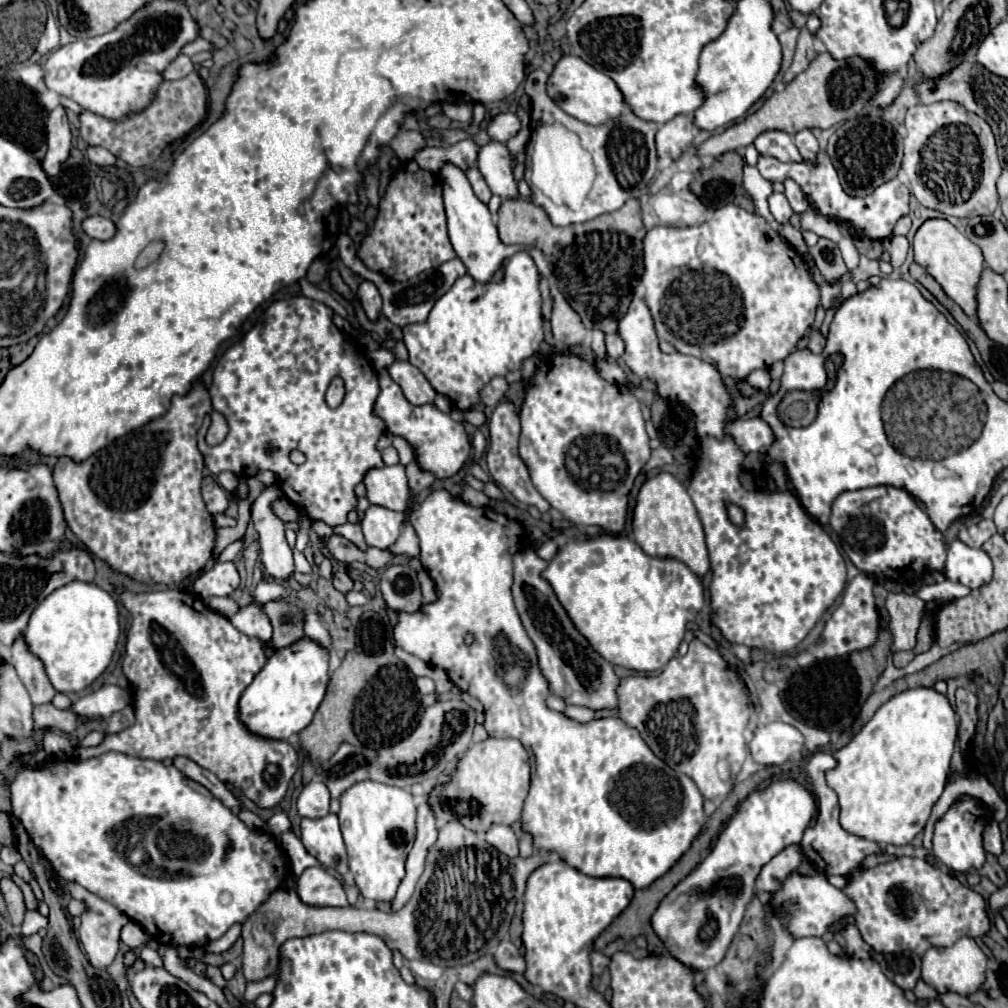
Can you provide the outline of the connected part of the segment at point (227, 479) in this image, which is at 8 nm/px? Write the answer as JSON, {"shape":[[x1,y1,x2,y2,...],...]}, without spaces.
{"shape":[[220,472,220,474,218,474,218,484,220,484,224,490,234,492,234,490,238,488,238,478,236,478,236,474,232,474,232,472]]}

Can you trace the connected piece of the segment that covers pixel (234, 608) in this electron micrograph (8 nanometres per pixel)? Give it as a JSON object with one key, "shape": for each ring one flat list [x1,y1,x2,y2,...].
{"shape":[[211,597,207,601,207,605,211,610,228,618,233,616,239,610,237,603,230,597]]}

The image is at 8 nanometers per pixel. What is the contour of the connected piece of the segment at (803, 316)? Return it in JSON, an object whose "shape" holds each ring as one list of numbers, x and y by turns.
{"shape":[[726,204,722,208,718,208,714,212,714,218,698,224,698,226,686,226,686,228,676,228,676,226,656,226,652,230,646,232,644,236,644,278,642,284,646,288,646,304,652,312,654,318,654,326,658,332,660,340,670,342,680,354,688,354,688,356,696,356,712,366,716,366,716,370,720,372,722,378,732,378,732,380,746,380,750,376,750,372,754,370,768,370,774,362,786,360,794,348,796,342,810,330,814,316,816,316,816,308,820,304,820,290,818,286,812,282,812,276,808,272,808,264,802,258,802,254,798,254,790,244,786,244,780,234,760,216,760,214,752,214,746,212,734,204]]}

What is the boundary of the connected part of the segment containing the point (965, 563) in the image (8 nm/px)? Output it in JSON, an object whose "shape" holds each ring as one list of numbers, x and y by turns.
{"shape":[[954,540,946,558,946,576,956,576,956,580,968,588,982,588,992,580,994,564,986,550,968,548,962,540]]}

